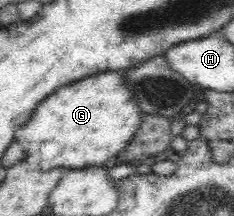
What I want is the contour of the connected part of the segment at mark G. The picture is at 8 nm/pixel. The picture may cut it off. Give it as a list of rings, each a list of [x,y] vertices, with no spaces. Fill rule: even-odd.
[[[104,71],[100,74],[78,79],[60,86],[54,93],[41,101],[31,118],[16,130],[16,139],[25,149],[25,160],[31,169],[48,171],[54,167],[84,169],[92,165],[100,166],[115,161],[115,157],[129,144],[142,123],[142,110],[133,91],[127,85],[124,71]]]

